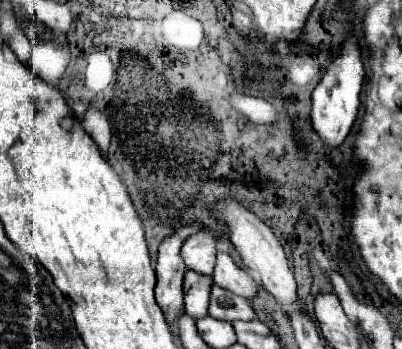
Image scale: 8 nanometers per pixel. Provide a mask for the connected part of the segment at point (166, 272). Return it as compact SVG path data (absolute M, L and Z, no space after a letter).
M190 221L174 229L158 247L156 259L156 301L160 303L166 321L172 323L178 311L182 309L182 279L184 279L184 261L180 259L180 247L184 241L202 231L200 221Z

